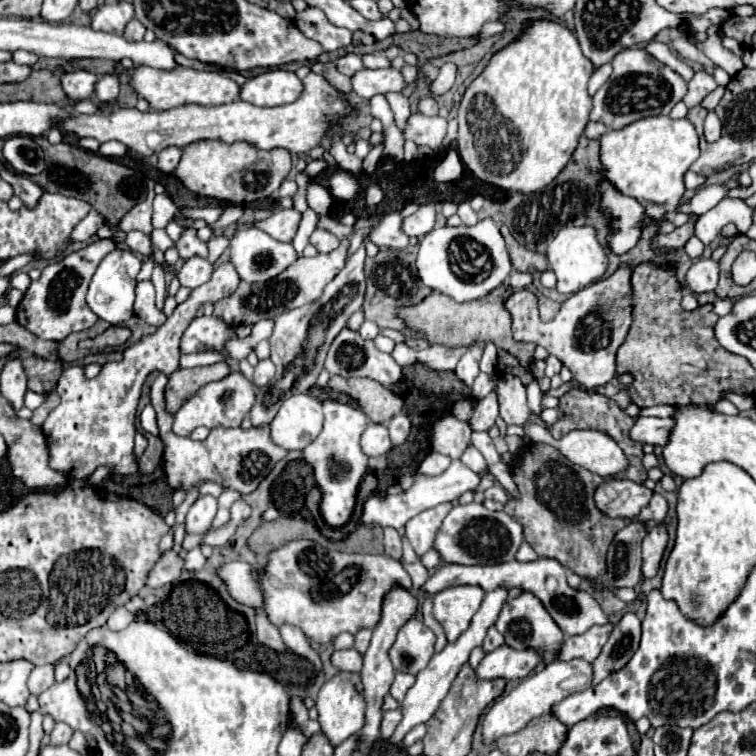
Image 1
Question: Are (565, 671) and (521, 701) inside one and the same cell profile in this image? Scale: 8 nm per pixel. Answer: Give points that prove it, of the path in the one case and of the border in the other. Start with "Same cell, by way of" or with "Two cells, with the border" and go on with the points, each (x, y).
Same cell, by way of (539, 683)

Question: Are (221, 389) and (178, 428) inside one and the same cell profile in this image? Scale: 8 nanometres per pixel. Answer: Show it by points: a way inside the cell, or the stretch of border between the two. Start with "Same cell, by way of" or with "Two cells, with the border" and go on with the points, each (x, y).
Same cell, by way of (202, 409)

